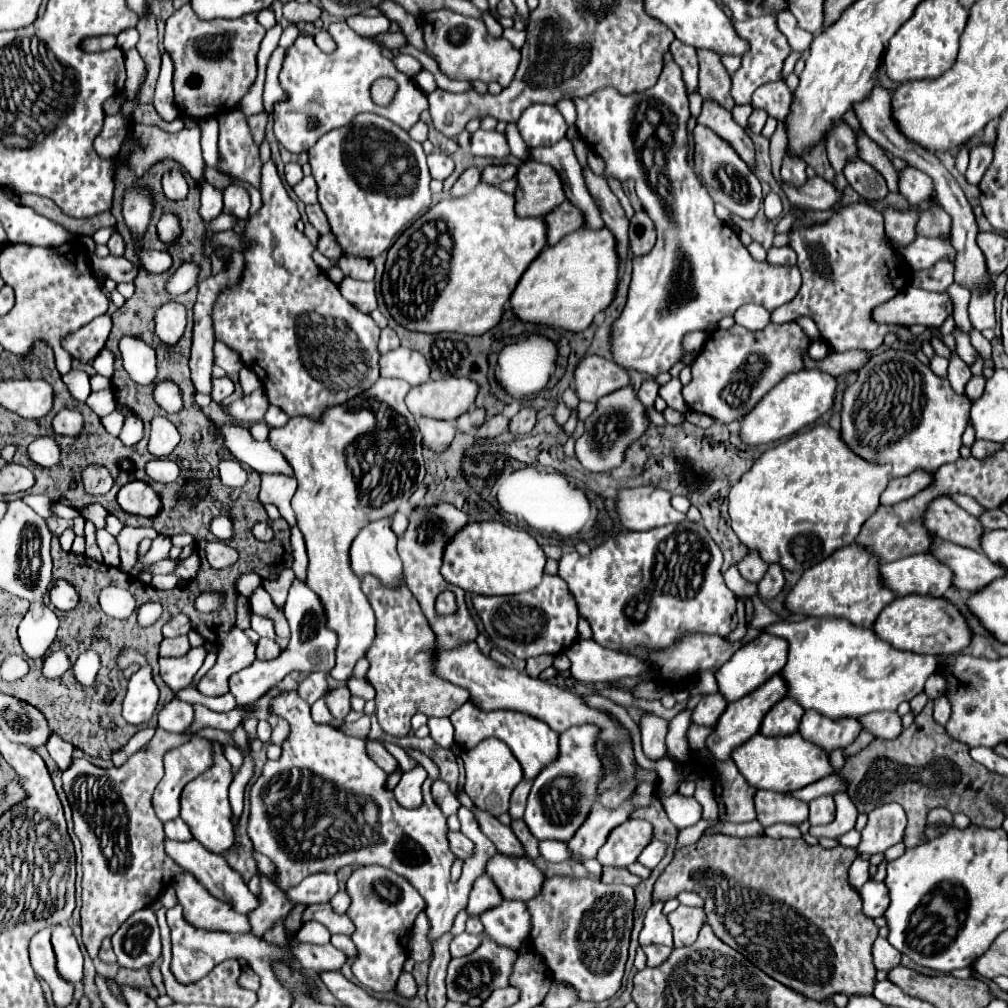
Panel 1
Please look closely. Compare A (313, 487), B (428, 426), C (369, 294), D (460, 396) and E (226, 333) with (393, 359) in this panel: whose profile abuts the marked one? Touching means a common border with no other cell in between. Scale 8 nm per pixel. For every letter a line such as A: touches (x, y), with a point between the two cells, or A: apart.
A: touches (397, 378)
B: apart
C: apart
D: touches (420, 384)
E: touches (379, 365)

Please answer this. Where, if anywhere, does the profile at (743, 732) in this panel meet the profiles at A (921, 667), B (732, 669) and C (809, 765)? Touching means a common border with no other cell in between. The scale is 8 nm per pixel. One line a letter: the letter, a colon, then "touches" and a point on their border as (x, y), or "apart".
A: touches (785, 683)
B: touches (756, 688)
C: touches (743, 743)

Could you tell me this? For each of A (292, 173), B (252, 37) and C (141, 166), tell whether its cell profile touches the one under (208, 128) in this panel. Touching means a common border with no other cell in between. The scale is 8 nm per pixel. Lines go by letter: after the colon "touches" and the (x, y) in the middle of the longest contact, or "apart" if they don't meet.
A: apart
B: touches (207, 118)
C: touches (200, 145)

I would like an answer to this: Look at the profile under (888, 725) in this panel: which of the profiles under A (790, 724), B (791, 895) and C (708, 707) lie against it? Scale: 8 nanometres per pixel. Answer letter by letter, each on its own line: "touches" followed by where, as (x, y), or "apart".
A: apart
B: apart
C: apart

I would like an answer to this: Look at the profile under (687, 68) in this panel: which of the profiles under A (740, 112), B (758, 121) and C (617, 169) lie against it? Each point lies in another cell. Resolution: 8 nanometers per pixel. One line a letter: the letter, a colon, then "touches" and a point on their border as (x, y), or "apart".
A: apart
B: apart
C: touches (681, 77)

